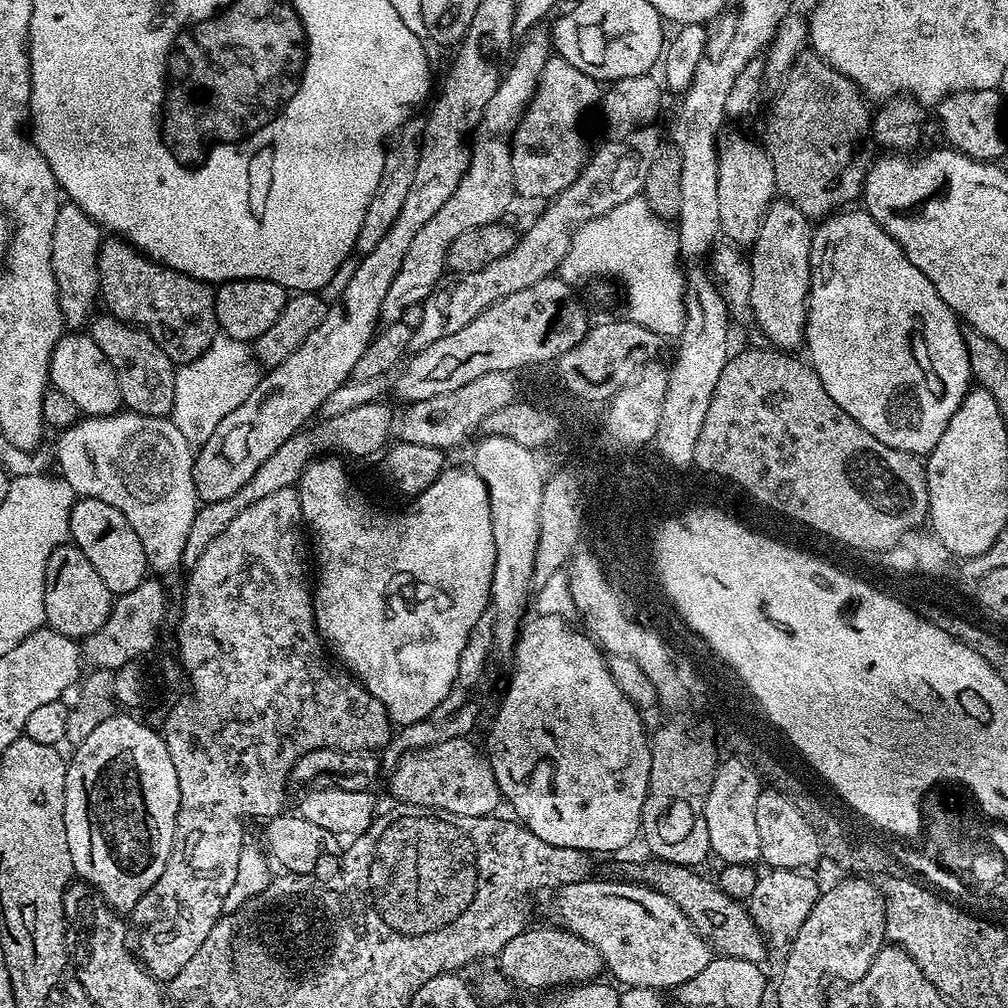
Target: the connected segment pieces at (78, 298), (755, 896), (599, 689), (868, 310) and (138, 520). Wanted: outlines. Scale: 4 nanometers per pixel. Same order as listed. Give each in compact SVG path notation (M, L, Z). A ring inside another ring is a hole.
M71 202L61 203L58 219L54 221L52 239L52 265L60 291L60 305L64 323L69 329L80 328L93 319L92 307L98 304L100 279L98 278L98 250L102 239L102 229L95 224L78 205Z
M768 868L761 871L754 886L754 892L746 901L750 918L758 926L773 953L783 953L794 942L798 930L802 930L802 922L810 918L810 910L814 910L814 902L818 902L822 891L814 877L807 871L794 868Z
M536 616L529 624L527 621L521 627L520 639L516 642L514 659L511 661L512 677L509 678L508 689L496 708L496 717L488 728L486 759L500 787L501 797L516 811L515 819L534 834L538 834L542 842L550 842L550 846L573 848L585 854L620 852L632 839L640 836L642 806L650 782L650 732L649 729L644 729L644 720L640 717L643 716L641 709L635 708L626 698L626 694L622 694L618 682L614 682L608 669L608 660L600 645L587 632L576 628L571 628L560 616Z
M841 210L824 217L815 225L812 234L810 246L812 277L808 291L808 325L804 327L804 344L806 349L808 348L806 356L812 369L818 374L818 378L822 378L822 386L826 386L826 394L830 394L830 398L834 398L834 402L838 402L838 406L842 406L842 410L846 410L846 414L850 414L850 418L854 418L854 422L862 426L862 430L874 434L878 442L886 446L894 446L894 450L906 450L910 454L924 458L934 450L934 446L938 446L938 438L942 438L950 418L958 410L962 398L974 380L970 358L966 352L962 324L956 313L950 310L950 306L942 302L930 278L926 278L926 274L922 274L922 270L918 270L918 266L914 266L914 262L906 258L902 246L898 246L898 242L894 242L894 238L886 234L881 224L874 222L874 218L866 210L852 211L856 210Z
M121 410L112 416L89 416L59 433L54 460L60 463L59 475L76 491L77 497L93 496L114 510L126 514L126 522L134 526L142 550L146 550L148 567L153 573L172 572L181 567L186 550L186 538L190 538L190 525L198 507L194 486L194 448L172 419L163 416L143 416L137 412Z

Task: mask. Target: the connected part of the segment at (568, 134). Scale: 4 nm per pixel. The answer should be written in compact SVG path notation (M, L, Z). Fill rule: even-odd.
M555 54L548 57L546 66L540 75L540 83L536 86L536 93L532 96L532 101L528 104L528 109L524 112L524 117L520 119L520 125L516 128L516 134L512 138L512 169L514 170L514 182L512 184L516 187L517 197L523 198L523 196L525 196L528 200L536 199L542 200L541 202L548 202L552 200L553 197L556 197L560 191L566 190L575 179L579 178L580 173L584 169L584 165L590 157L590 148L584 145L584 132L580 129L580 123L583 122L584 115L586 115L595 104L597 107L598 92L596 96L596 88L598 88L597 80L590 78L586 74L582 74L582 70L578 70L578 66L570 66L570 62L566 62L566 58Z

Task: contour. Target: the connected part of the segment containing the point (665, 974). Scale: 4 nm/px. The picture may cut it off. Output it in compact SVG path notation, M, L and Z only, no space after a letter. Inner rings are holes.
M589 878L579 880L555 889L552 900L551 923L558 928L578 934L578 938L586 938L590 946L598 950L604 959L604 967L617 985L629 988L644 987L655 990L675 990L682 982L690 982L694 974L700 973L710 963L714 955L708 943L704 941L690 926L686 914L666 898L666 894L655 892L639 882L619 884L616 880L595 880Z

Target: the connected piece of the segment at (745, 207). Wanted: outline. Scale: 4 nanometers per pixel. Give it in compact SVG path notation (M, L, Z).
M721 131L716 139L718 150L718 218L723 239L736 246L751 246L758 238L758 230L762 226L762 218L766 210L777 199L776 183L774 182L774 166L772 159L768 157L768 149L763 143L751 140L740 132Z

